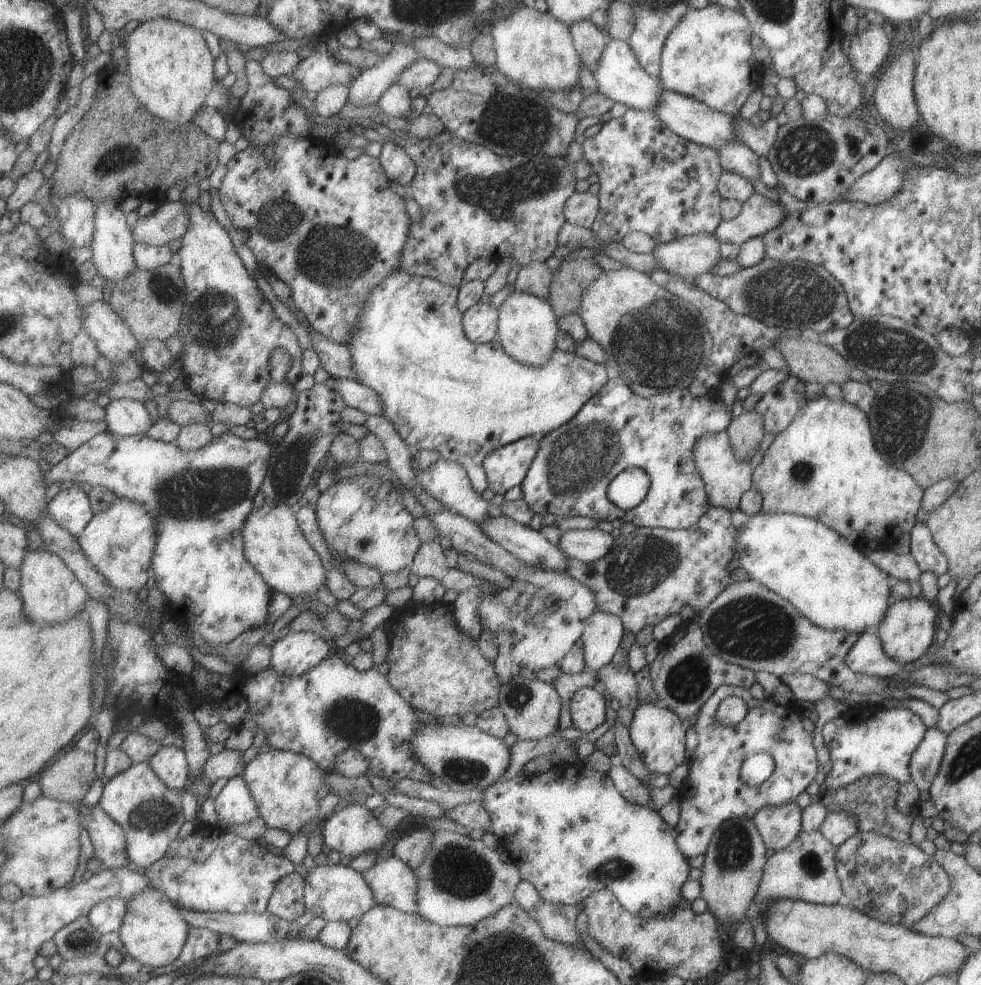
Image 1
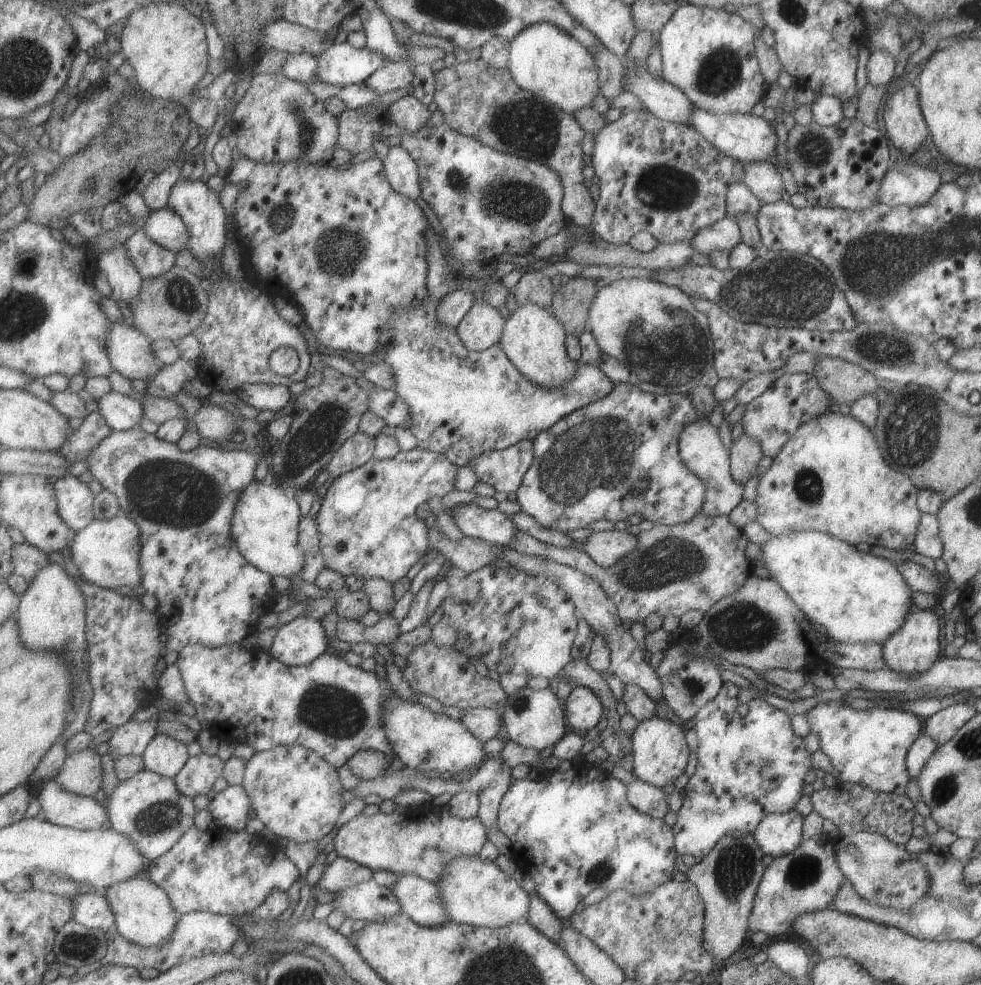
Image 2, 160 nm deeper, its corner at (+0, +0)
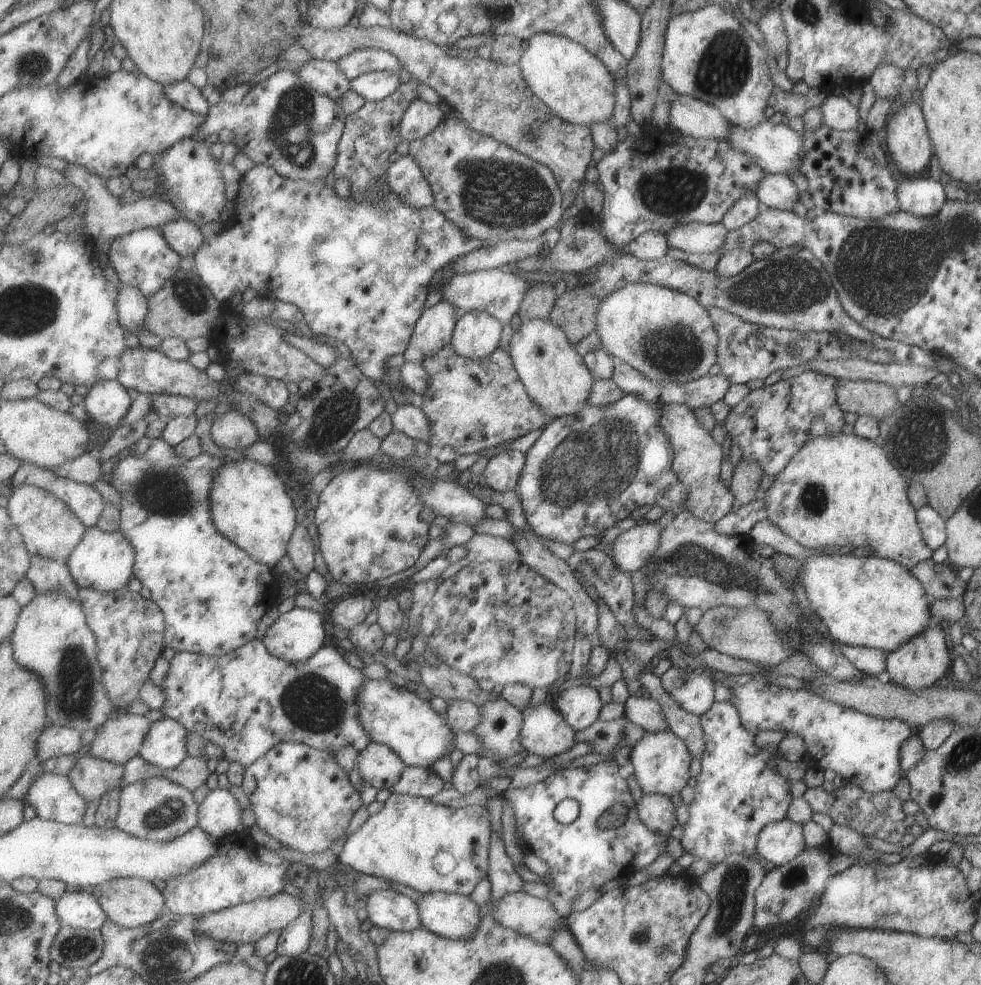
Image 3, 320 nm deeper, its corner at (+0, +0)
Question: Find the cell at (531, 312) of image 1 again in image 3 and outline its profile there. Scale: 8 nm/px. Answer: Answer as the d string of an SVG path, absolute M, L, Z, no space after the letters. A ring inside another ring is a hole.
M551 319L523 322L513 334L509 350L529 396L548 412L549 420L577 414L587 405L593 382L592 373L568 334Z

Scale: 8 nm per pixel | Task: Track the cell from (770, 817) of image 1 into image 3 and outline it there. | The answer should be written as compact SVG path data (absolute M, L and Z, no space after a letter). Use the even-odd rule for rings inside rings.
M785 818L763 826L756 836L756 851L775 867L795 858L805 848L802 826Z

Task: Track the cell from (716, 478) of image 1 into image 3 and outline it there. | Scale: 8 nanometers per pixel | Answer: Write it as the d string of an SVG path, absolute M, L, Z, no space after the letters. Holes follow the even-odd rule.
M665 403L660 406L658 416L658 425L663 429L665 436L670 442L673 458L671 461L673 472L677 475L685 489L685 500L681 504L681 509L688 510L695 518L702 521L715 524L720 518L723 518L734 504L734 496L720 479L721 444L716 443L708 432L703 430L697 423L693 411L685 404Z

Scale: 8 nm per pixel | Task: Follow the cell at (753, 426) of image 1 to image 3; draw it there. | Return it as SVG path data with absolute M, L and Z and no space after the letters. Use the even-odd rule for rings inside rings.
M739 460L739 465L733 471L732 479L728 484L728 489L734 496L735 502L739 505L746 505L755 500L753 494L759 486L762 470L757 463L751 461L744 463Z

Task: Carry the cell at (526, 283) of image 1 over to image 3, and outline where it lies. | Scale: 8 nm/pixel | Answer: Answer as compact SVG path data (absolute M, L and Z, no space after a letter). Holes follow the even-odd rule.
M535 283L521 303L519 316L523 322L549 320L557 302L554 283Z

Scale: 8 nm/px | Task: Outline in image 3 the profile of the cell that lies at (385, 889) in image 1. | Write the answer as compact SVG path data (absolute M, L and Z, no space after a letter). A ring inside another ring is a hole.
M446 892L424 893L424 895L417 904L425 928L456 941L470 939L478 931L483 920L482 908L477 906L471 898Z

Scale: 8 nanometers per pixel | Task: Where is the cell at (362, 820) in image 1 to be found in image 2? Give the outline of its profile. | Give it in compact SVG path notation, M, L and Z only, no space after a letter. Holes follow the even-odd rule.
M399 805L390 814L379 811L376 815L365 816L359 813L338 830L333 841L335 850L339 857L369 866L373 871L384 870L396 876L417 874L437 884L445 877L449 862L461 854L478 856L489 838L479 816L461 820L442 805L433 806L433 812L433 816L419 812L418 824L411 812Z

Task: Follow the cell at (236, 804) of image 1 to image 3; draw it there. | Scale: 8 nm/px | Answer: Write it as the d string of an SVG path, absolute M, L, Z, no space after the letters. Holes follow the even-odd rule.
M216 788L200 803L198 825L218 840L237 833L246 834L241 812L243 809L229 789Z

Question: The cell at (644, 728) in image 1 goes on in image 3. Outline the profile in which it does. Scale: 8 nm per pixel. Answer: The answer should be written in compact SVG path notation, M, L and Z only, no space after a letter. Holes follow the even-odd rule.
M670 730L647 733L638 740L629 753L630 770L640 790L648 795L665 795L670 798L687 784L690 754L686 744Z

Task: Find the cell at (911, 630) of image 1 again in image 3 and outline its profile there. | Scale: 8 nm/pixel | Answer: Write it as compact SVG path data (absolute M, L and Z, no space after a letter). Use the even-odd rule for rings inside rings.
M935 620L921 634L910 638L897 650L886 653L885 672L890 681L908 689L919 690L937 684L947 674L950 666L945 634Z

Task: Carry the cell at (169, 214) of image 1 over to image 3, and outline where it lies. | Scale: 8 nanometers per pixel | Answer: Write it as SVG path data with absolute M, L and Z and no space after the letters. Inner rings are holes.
M179 219L162 227L168 243L183 257L195 254L204 243L204 234L197 224L183 219Z

